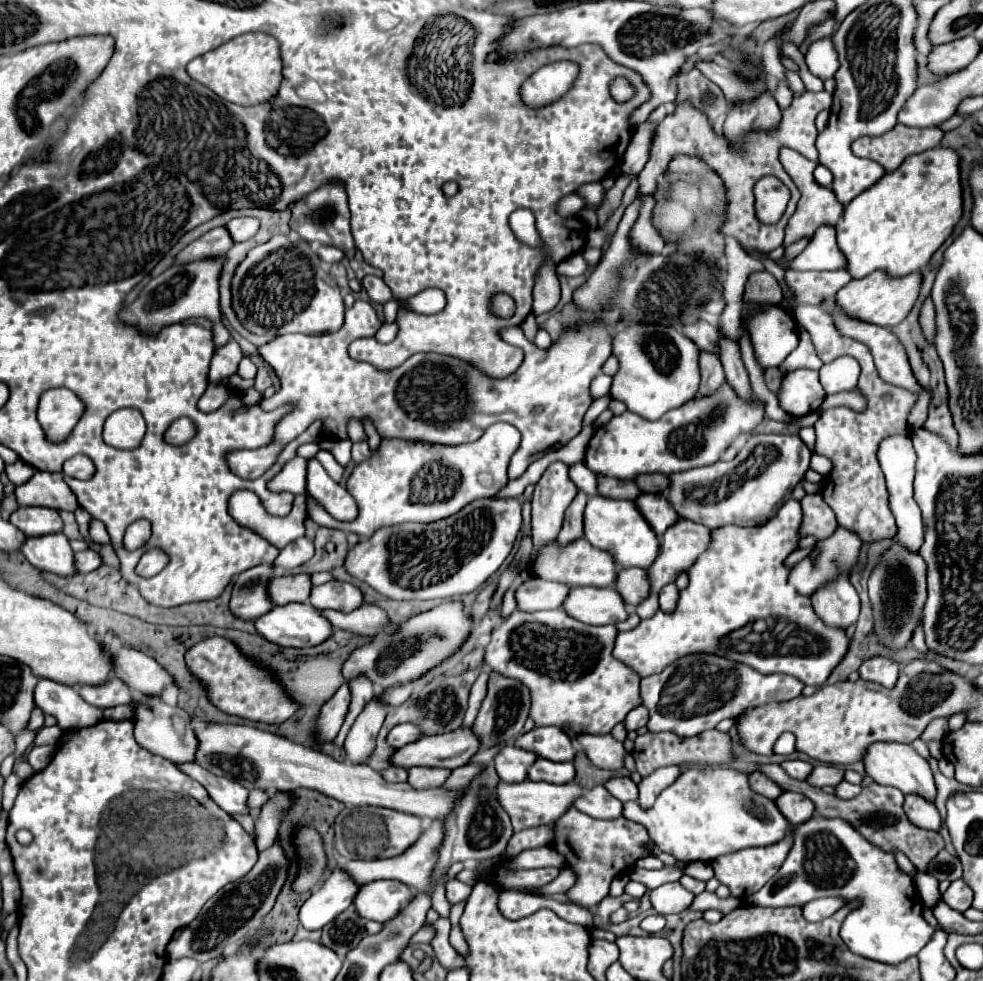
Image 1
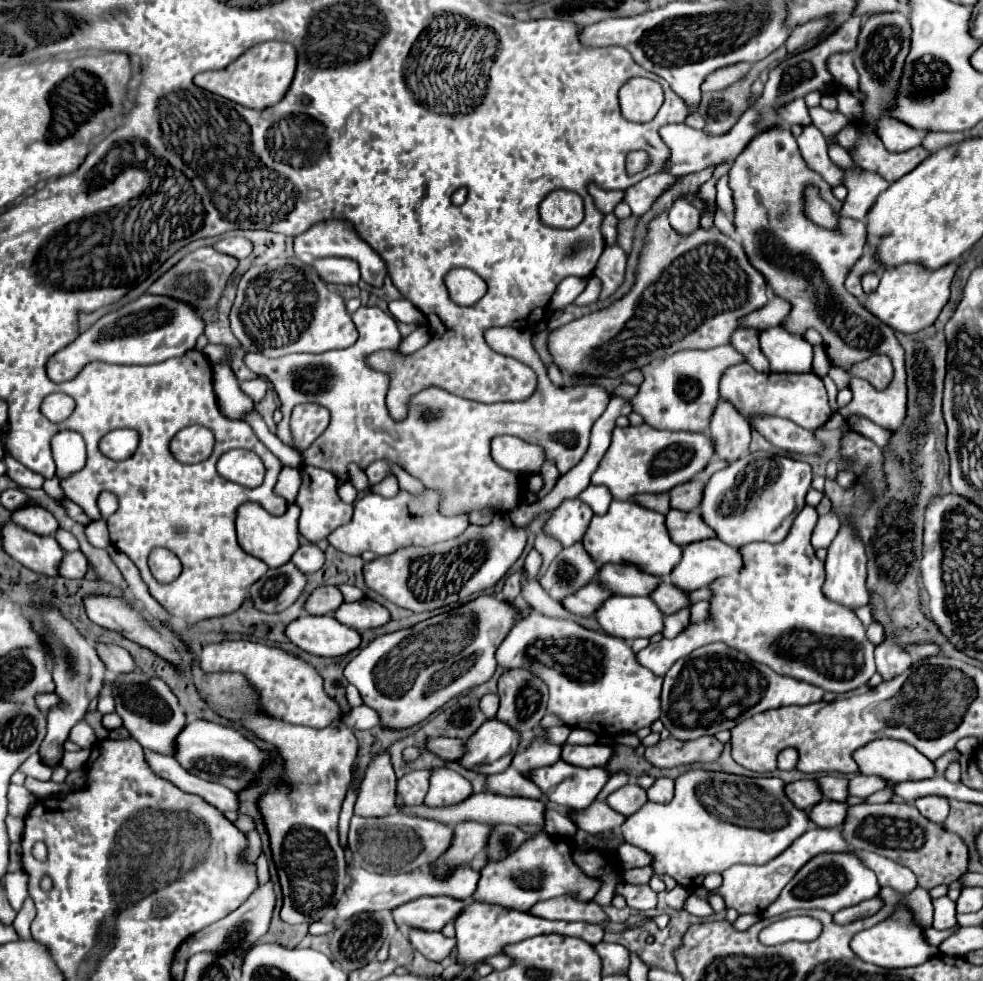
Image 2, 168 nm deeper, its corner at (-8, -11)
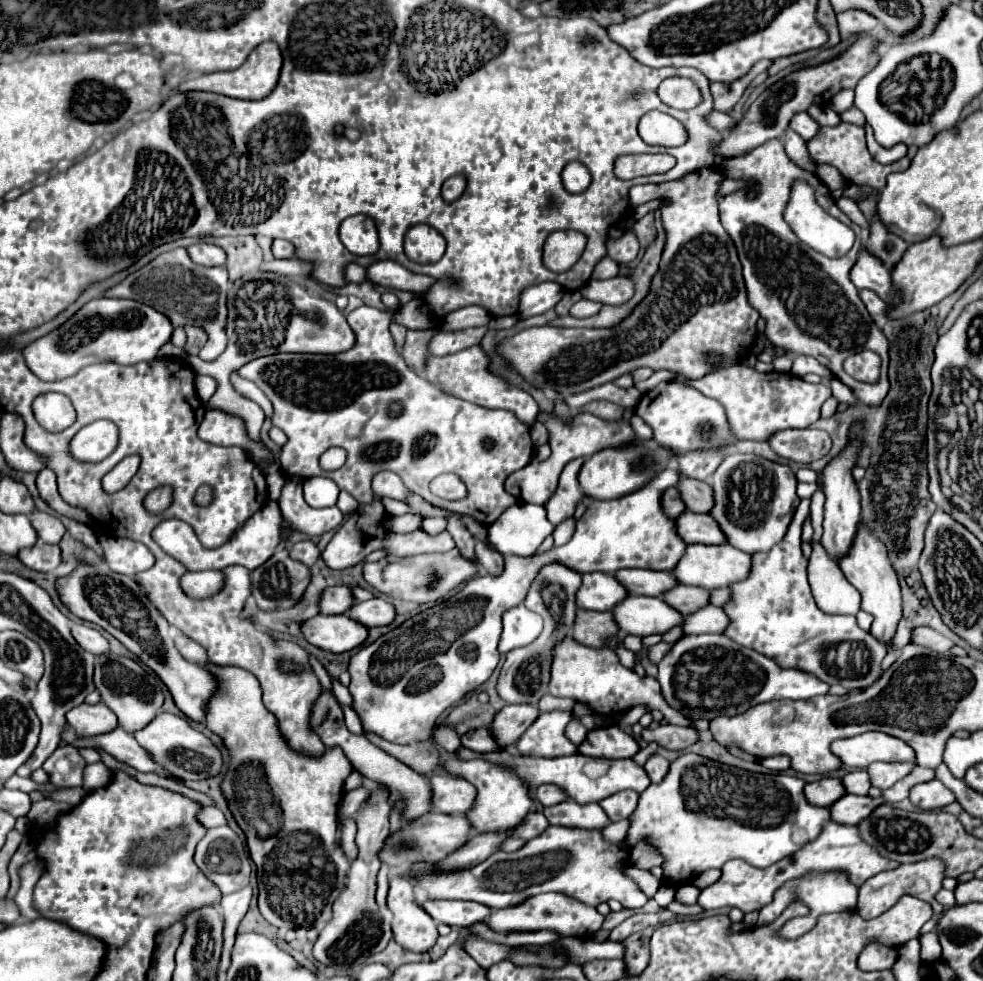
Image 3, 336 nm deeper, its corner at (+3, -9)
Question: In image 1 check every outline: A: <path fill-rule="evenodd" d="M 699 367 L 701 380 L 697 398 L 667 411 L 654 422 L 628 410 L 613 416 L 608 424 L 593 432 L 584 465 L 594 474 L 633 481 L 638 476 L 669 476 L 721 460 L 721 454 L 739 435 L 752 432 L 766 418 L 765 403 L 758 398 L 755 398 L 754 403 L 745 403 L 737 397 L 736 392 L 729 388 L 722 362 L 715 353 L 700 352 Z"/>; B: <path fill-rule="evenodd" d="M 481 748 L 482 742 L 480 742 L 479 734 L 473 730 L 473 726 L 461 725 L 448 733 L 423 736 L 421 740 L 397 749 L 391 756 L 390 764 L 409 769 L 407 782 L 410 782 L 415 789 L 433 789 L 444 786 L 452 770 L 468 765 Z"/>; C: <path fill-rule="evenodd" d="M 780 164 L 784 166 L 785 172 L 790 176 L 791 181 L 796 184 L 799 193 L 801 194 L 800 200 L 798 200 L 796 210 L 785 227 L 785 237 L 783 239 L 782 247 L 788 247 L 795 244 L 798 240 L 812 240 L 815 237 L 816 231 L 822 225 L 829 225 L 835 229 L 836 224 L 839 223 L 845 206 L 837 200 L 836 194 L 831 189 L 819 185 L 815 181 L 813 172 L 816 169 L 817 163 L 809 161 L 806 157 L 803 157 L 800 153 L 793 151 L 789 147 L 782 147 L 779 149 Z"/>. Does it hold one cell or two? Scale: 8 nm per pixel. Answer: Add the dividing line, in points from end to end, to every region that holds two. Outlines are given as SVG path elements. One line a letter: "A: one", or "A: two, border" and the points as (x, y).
A: two, border (726, 381), (711, 394), (697, 398)
B: two, border (409, 769), (414, 765), (431, 765), (451, 770)
C: one

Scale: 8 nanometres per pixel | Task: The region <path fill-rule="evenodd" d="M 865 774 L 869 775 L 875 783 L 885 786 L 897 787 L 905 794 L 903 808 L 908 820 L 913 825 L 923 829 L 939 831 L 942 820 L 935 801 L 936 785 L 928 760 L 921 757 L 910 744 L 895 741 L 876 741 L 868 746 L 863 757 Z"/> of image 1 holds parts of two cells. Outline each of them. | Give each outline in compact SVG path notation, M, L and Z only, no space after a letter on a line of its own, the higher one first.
M876 741L868 746L863 757L865 774L869 775L875 783L885 786L897 787L908 794L919 794L928 801L935 801L936 785L928 760L921 757L910 744L895 741Z
M919 794L905 795L903 808L908 820L920 828L939 831L944 822L936 804Z

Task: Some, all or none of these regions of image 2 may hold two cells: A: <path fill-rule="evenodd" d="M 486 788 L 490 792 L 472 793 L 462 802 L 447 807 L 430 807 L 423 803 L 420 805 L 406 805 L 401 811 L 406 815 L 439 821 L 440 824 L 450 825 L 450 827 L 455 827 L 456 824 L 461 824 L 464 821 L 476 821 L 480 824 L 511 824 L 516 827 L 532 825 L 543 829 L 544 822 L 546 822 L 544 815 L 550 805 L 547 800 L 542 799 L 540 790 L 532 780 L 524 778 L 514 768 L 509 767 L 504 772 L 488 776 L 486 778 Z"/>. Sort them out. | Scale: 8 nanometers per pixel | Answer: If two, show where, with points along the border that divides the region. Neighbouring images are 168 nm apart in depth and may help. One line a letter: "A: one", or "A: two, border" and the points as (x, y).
A: two, border (490, 792), (516, 795), (541, 798)

